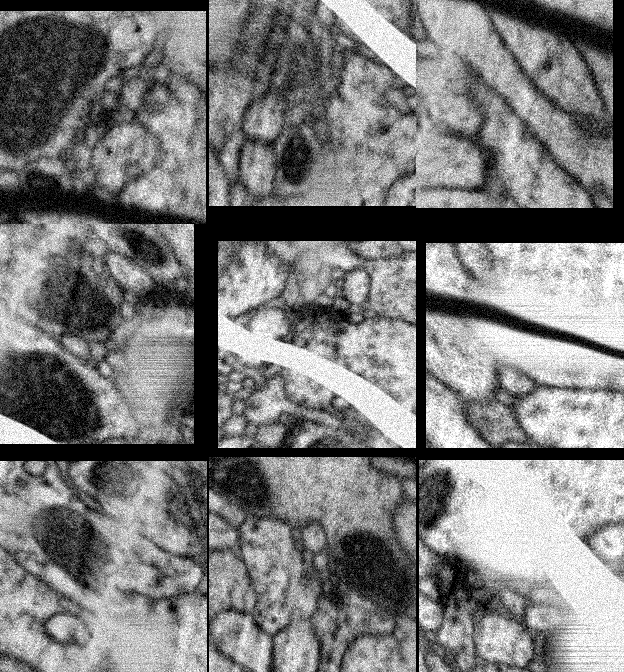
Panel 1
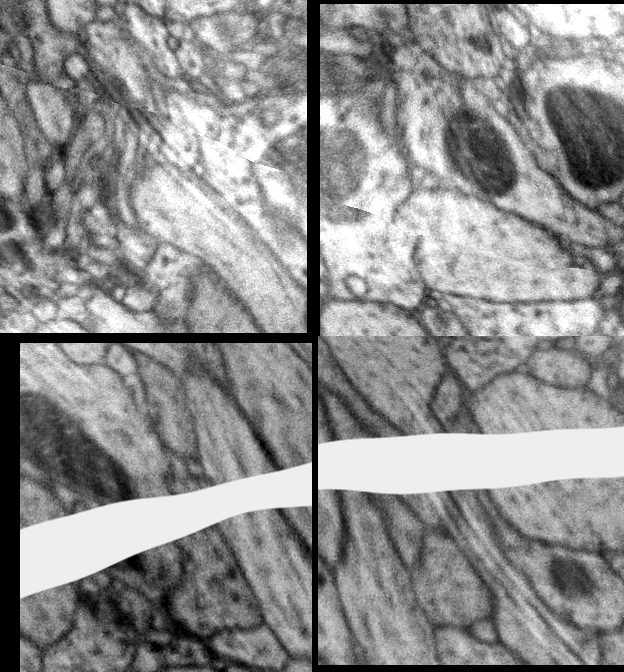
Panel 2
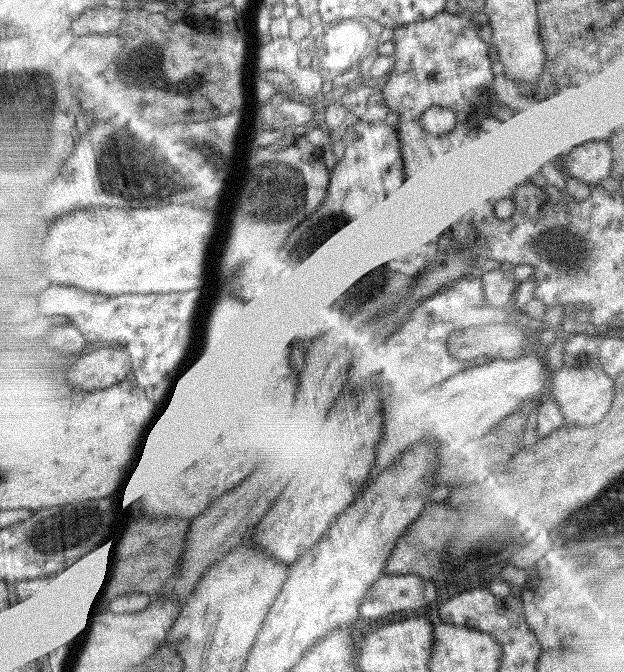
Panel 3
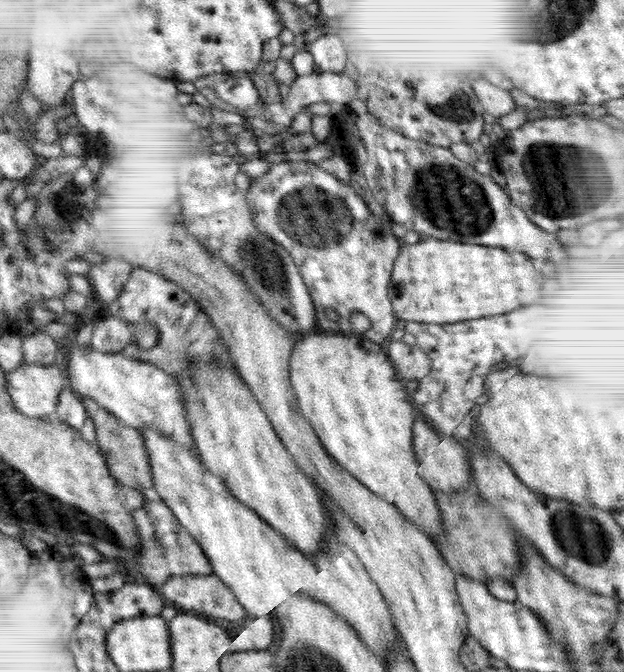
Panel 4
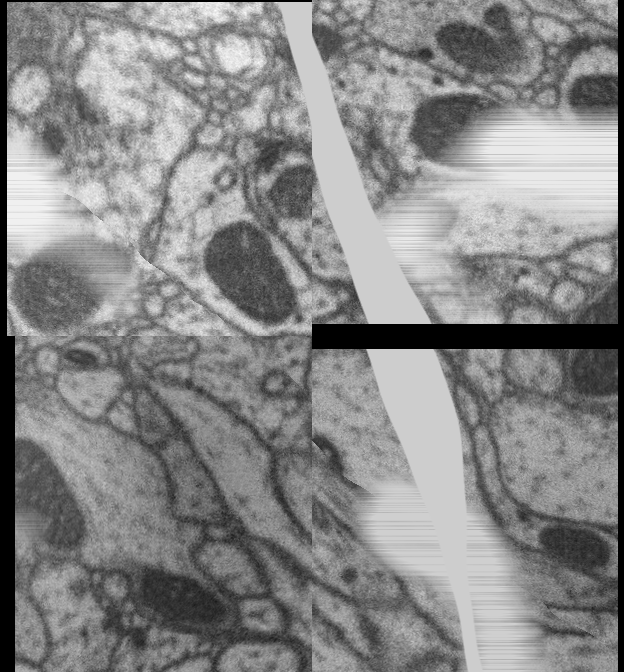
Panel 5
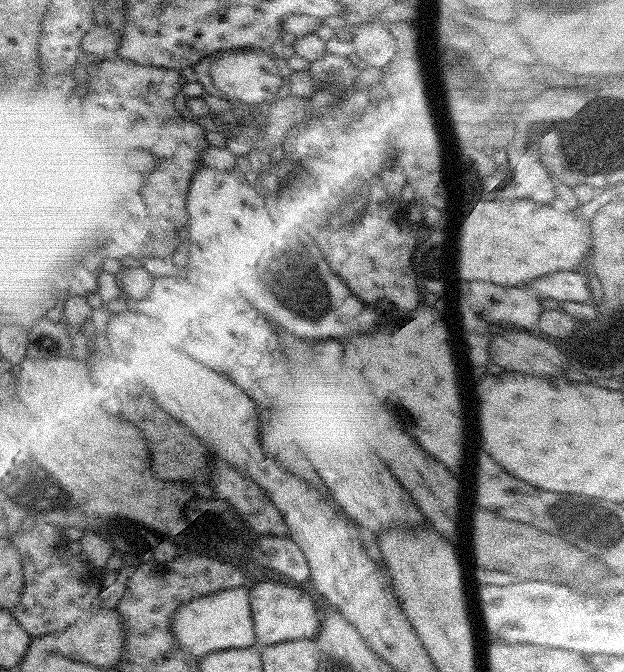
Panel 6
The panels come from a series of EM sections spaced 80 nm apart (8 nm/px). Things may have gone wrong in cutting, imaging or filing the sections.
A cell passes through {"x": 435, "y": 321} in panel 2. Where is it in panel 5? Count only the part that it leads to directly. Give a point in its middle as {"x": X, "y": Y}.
{"x": 449, "y": 310}

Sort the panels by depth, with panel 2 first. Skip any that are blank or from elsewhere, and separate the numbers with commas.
2, 4, 3, 6, 5, 1

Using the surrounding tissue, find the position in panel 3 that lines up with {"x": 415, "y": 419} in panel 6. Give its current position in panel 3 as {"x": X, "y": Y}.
{"x": 244, "y": 459}

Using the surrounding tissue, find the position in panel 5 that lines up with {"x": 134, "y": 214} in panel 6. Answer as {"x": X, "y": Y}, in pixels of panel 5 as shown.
{"x": 114, "y": 208}

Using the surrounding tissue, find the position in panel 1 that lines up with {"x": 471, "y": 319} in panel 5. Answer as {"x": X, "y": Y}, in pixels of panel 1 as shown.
{"x": 445, "y": 625}

